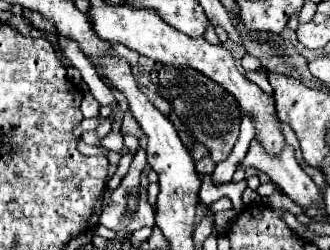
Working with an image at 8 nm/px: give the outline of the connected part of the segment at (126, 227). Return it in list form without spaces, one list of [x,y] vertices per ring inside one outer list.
[[[138,147],[134,161],[122,179],[122,183],[112,191],[106,209],[100,215],[100,225],[114,233],[134,233],[142,227],[154,225],[154,207],[148,201],[148,191],[140,185],[142,169],[146,167],[146,151]]]

